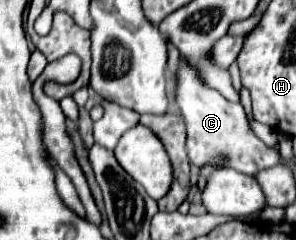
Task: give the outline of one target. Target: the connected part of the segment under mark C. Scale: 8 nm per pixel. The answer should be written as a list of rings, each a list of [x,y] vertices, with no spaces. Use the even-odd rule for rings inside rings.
[[[180,59],[180,67],[176,73],[174,101],[186,123],[186,149],[190,161],[196,167],[208,161],[216,161],[220,157],[228,159],[228,167],[246,175],[256,175],[266,167],[280,165],[280,153],[272,147],[266,147],[258,137],[254,137],[248,127],[244,127],[244,107],[240,103],[224,99],[212,87],[206,87],[206,83],[198,79],[198,71],[194,71],[194,67],[186,63],[186,59]]]

